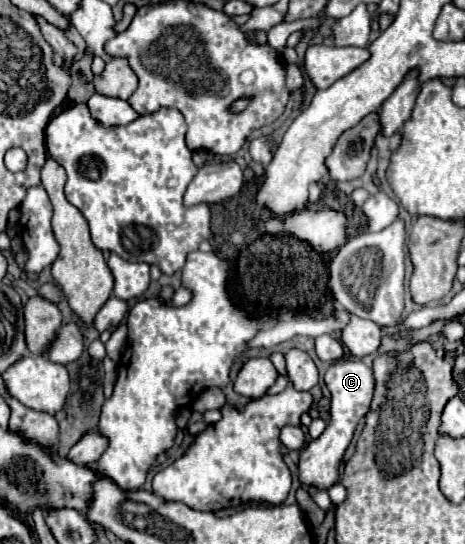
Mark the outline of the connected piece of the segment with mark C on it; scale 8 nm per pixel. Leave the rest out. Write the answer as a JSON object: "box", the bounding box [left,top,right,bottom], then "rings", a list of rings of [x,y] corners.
{"box":[298,360,374,488],"rings":[[[362,360],[334,362],[326,372],[324,382],[326,382],[326,388],[332,394],[332,398],[330,398],[330,420],[328,420],[326,430],[316,440],[312,440],[308,446],[302,448],[298,468],[300,468],[300,482],[302,482],[304,488],[308,488],[308,486],[330,488],[338,480],[340,460],[342,460],[346,448],[350,446],[350,440],[354,436],[358,422],[370,410],[370,400],[372,400],[372,392],[374,392],[372,368],[366,366]]]}

